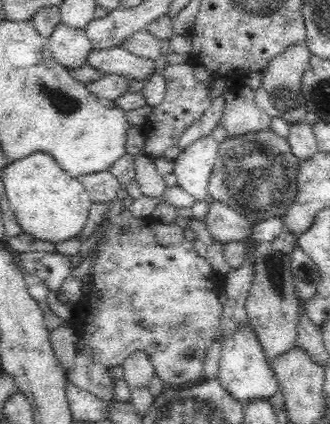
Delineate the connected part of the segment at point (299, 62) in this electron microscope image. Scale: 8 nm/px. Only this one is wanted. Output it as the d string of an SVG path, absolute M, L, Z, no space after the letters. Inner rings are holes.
M305 41L289 45L282 53L270 58L267 66L262 70L262 83L257 90L255 102L264 113L272 117L282 117L290 123L304 121L308 111L305 97L302 95L302 81L304 71L310 67L312 52Z

